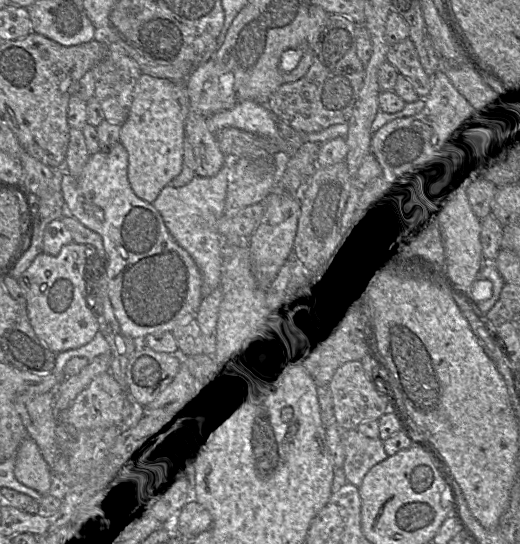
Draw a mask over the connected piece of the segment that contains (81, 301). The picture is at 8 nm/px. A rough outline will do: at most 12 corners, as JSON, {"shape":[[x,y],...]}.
{"shape":[[90,248],[41,253],[17,279],[56,354],[99,332]]}

